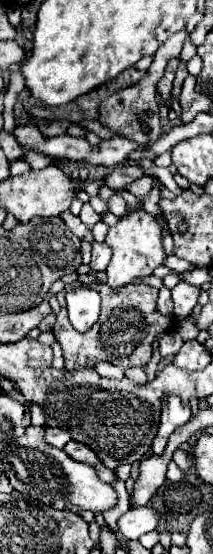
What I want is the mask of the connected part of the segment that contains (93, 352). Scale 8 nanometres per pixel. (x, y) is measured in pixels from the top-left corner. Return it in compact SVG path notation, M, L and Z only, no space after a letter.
M95 284L93 286L101 294L101 316L93 328L87 332L77 332L69 324L67 308L65 308L65 290L57 294L61 304L61 312L57 314L57 322L53 326L53 334L63 348L65 368L95 368L97 362L107 360L121 368L141 366L145 368L153 356L153 342L157 336L175 328L175 320L157 310L159 290L151 286L127 286L113 290L111 286Z

